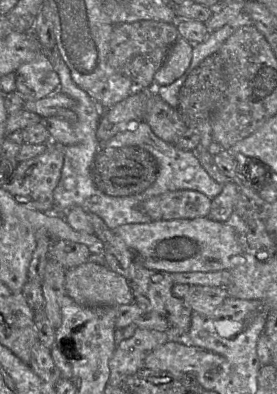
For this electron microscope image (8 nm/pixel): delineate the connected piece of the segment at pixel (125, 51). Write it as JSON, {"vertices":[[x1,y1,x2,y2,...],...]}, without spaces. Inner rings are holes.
{"vertices":[[141,20,114,25,110,38,109,65,129,78,136,88,149,89,155,85,154,75,164,64,167,55,180,38,176,22]]}

